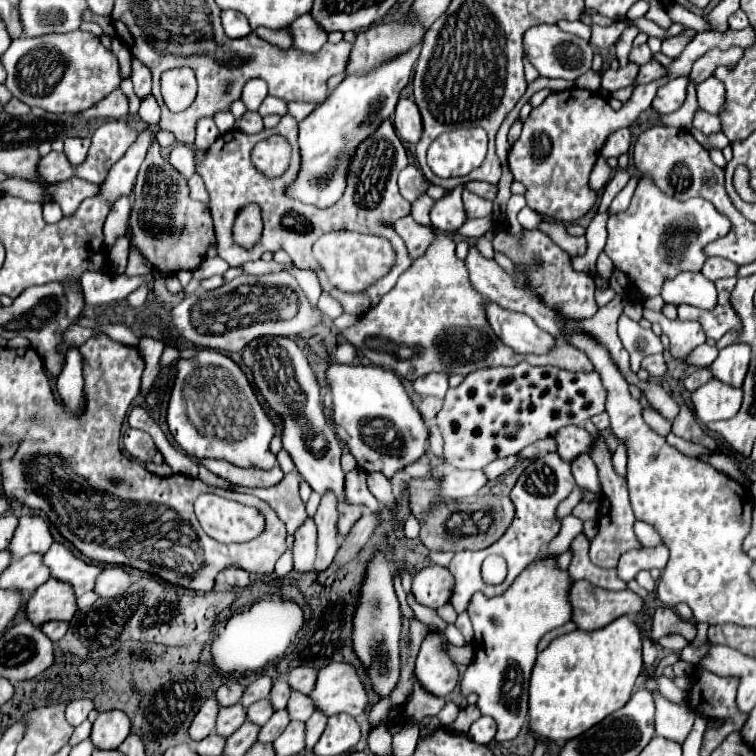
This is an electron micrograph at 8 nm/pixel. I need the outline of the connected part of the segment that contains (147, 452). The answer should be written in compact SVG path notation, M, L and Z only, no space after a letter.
M127 428L123 444L125 444L125 450L131 454L131 458L139 462L161 462L161 452L157 450L149 434L145 434L143 430Z

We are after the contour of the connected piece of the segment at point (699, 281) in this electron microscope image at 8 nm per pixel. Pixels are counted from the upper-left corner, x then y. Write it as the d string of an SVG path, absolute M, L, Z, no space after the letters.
M681 272L677 278L667 278L663 282L661 298L671 304L693 304L709 310L717 302L717 292L713 282L709 282L701 272Z

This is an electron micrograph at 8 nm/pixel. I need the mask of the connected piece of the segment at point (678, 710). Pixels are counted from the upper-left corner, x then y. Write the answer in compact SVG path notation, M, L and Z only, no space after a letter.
M653 692L653 700L657 706L655 734L683 744L693 728L693 710L669 702L661 692Z

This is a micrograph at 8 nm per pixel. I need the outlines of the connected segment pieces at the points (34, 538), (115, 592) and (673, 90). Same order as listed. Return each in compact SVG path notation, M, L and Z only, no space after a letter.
M23 516L19 518L19 526L15 530L9 550L13 558L23 558L25 554L31 552L45 554L45 550L49 550L51 544L53 544L53 534L47 522L41 516Z
M107 566L95 584L95 592L101 598L121 596L133 584L133 576L123 566Z
M673 80L657 90L657 96L652 102L652 107L660 114L669 114L678 110L685 102L687 80Z

